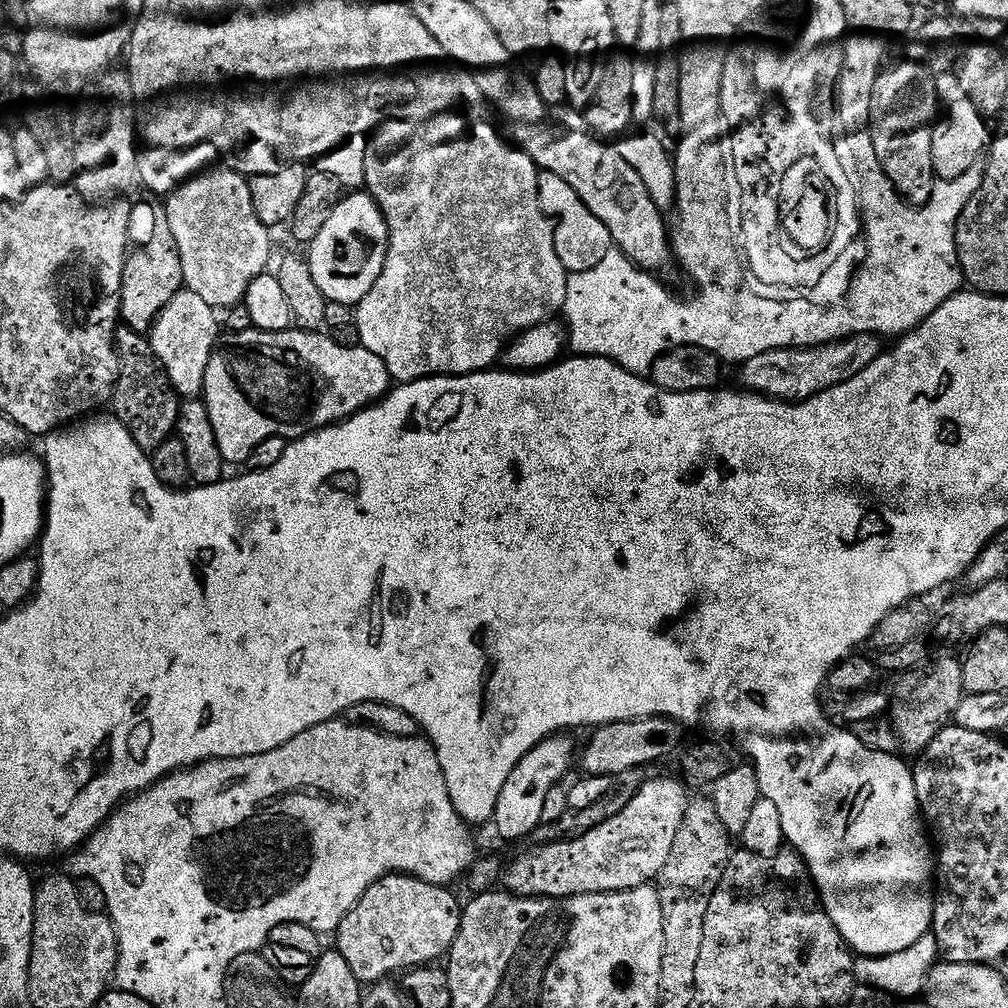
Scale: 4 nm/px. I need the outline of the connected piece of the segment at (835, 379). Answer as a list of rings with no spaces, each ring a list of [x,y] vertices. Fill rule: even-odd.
[[[861,334],[837,339],[835,344],[818,344],[814,348],[775,348],[758,358],[750,358],[739,365],[740,380],[745,389],[757,396],[768,396],[772,400],[799,402],[822,394],[850,378],[862,374],[870,362],[874,362],[882,351],[881,337]]]

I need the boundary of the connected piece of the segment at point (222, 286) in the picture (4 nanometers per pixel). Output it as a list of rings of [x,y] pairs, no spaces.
[[[216,166],[185,181],[164,204],[182,258],[184,288],[217,310],[241,303],[250,282],[269,271],[273,233],[254,214],[254,198],[248,182],[249,177],[240,172]]]

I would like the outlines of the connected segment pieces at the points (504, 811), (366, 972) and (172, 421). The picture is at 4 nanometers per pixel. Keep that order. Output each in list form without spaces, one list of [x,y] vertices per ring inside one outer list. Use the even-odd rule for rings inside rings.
[[[557,734],[543,740],[538,747],[530,750],[522,762],[506,778],[506,786],[502,786],[502,794],[498,794],[498,806],[494,817],[496,832],[504,840],[524,840],[533,830],[541,825],[542,806],[546,803],[546,794],[561,783],[560,780],[571,768],[578,756],[578,748],[572,745],[571,735]]]
[[[383,876],[374,882],[374,886],[370,886],[370,890],[366,890],[366,894],[362,894],[354,910],[342,918],[334,933],[335,951],[346,958],[346,966],[354,970],[354,978],[358,978],[364,986],[387,981],[395,972],[403,974],[413,968],[432,966],[443,961],[454,946],[454,938],[458,938],[460,929],[462,904],[461,901],[456,901],[452,891],[451,887],[431,884],[419,880],[417,876]]]
[[[124,326],[121,329],[121,332],[115,333],[114,336],[116,350],[120,353],[120,382],[116,385],[116,392],[112,395],[110,408],[116,419],[124,423],[126,430],[130,430],[130,434],[136,440],[136,445],[144,452],[151,454],[176,432],[182,397],[170,382],[168,371],[160,365],[160,359],[154,354],[151,339],[130,327]]]

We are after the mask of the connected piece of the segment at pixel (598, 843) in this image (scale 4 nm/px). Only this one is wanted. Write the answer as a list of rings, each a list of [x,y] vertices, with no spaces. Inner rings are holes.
[[[660,776],[657,780],[645,779],[638,794],[630,798],[630,806],[626,806],[622,814],[614,814],[614,818],[602,822],[602,826],[590,830],[590,834],[582,834],[582,838],[557,844],[529,847],[529,852],[522,853],[512,865],[507,865],[502,877],[503,887],[513,896],[545,896],[551,900],[561,900],[582,894],[625,892],[631,888],[641,888],[644,884],[652,884],[660,875],[662,866],[666,866],[666,858],[670,858],[674,838],[678,838],[678,830],[682,826],[682,818],[686,818],[690,803],[688,791],[689,785],[680,778],[671,780],[668,776]]]

